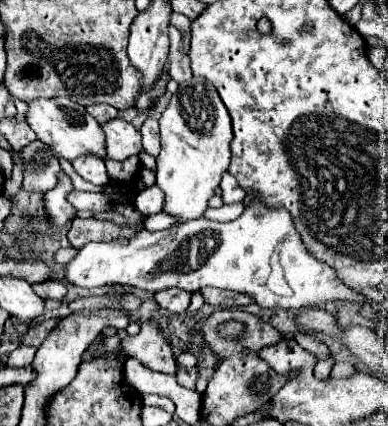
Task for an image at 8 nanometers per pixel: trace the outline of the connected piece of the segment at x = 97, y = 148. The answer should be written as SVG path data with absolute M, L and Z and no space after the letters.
M37 98L33 102L27 104L27 116L25 122L33 128L33 132L37 134L37 138L41 142L45 142L57 156L65 158L65 160L73 160L81 154L97 154L101 158L105 158L105 136L103 130L99 126L99 122L95 122L95 118L91 118L83 106L79 106L77 102L69 100L69 98Z

